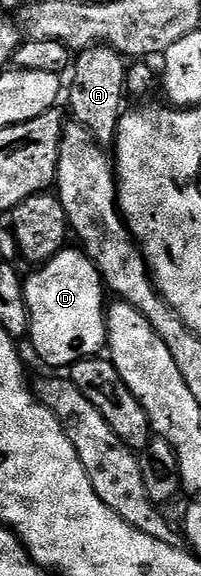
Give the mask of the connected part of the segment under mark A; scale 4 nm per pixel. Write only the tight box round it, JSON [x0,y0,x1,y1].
[71,46,128,148]

